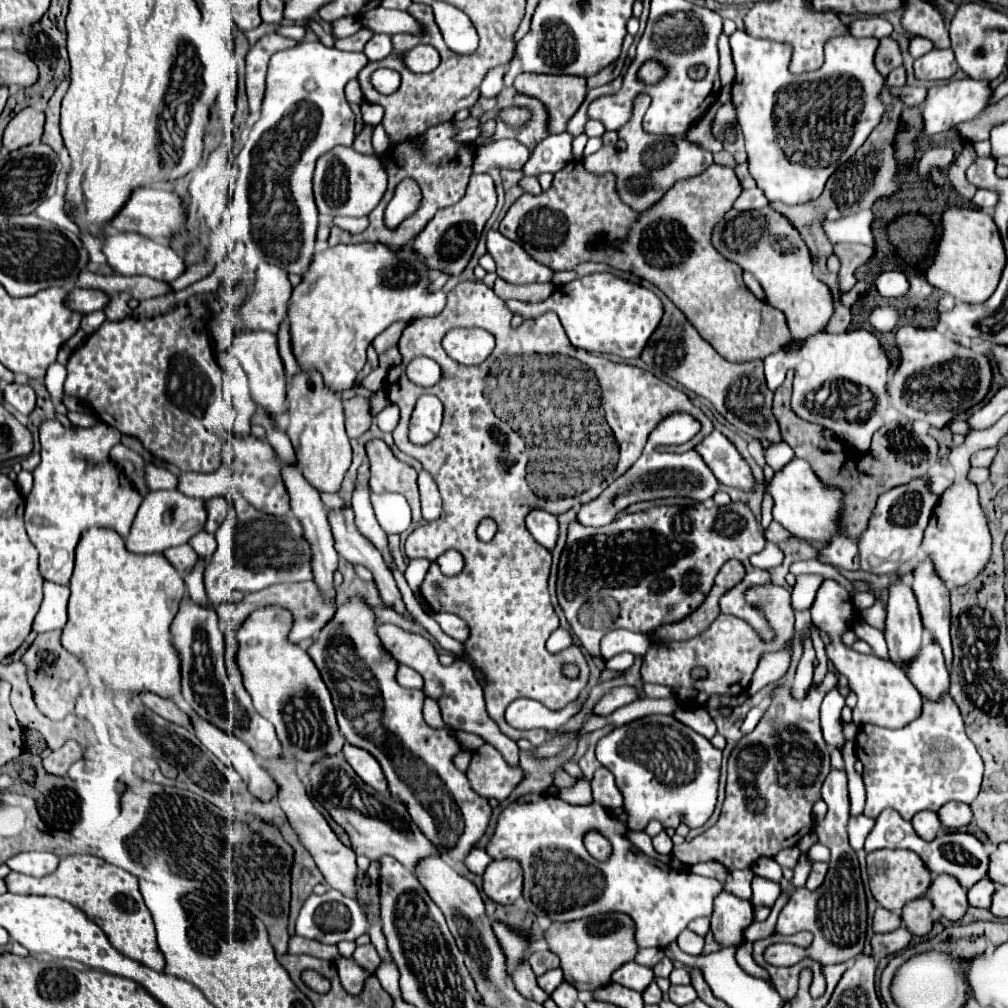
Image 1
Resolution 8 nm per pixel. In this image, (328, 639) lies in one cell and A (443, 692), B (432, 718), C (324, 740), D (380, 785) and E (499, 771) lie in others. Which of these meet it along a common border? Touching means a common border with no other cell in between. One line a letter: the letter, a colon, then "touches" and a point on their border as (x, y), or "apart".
A: touches (384, 646)
B: touches (426, 722)
C: touches (329, 692)
D: touches (375, 758)
E: touches (472, 788)

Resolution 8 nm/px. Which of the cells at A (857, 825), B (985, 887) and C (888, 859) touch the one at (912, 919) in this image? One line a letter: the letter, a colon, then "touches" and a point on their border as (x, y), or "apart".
A: apart
B: apart
C: touches (911, 900)

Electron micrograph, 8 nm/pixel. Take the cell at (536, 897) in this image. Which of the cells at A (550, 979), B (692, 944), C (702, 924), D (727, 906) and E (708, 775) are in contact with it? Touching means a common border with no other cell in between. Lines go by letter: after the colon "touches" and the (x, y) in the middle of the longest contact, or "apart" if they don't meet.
A: apart
B: touches (679, 933)
C: touches (698, 917)
D: touches (713, 903)
E: touches (615, 782)

